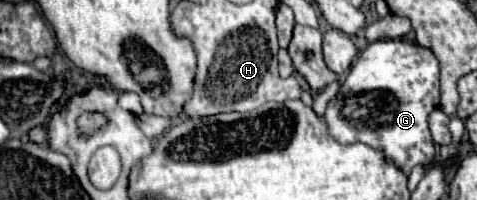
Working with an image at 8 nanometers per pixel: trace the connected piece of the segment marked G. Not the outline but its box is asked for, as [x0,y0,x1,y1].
[325,40,439,174]

